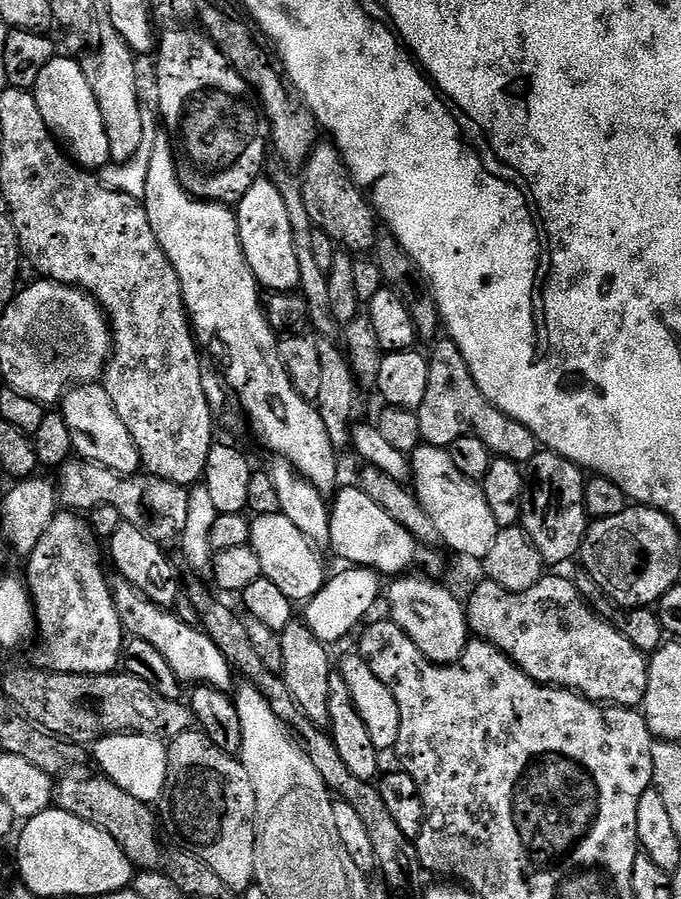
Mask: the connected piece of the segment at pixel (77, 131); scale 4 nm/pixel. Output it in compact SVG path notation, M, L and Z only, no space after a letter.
M64 54L55 56L50 66L46 66L46 70L42 70L41 76L38 77L34 95L38 102L38 110L42 110L46 126L57 141L62 142L75 163L85 170L104 170L109 167L110 138L106 138L102 110L98 110L94 90L90 90L90 82L79 59L71 60Z

